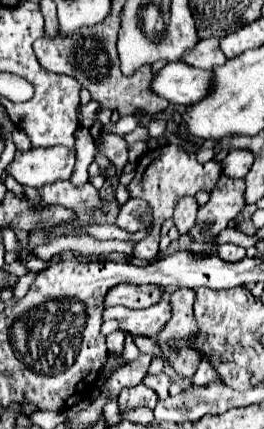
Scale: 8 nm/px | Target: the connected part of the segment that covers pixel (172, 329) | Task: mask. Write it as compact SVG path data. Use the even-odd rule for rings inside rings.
M186 287L174 291L174 295L170 295L172 317L154 339L168 365L182 379L192 379L202 361L202 353L192 343L192 337L198 335L198 325L192 315L192 303L194 291Z

